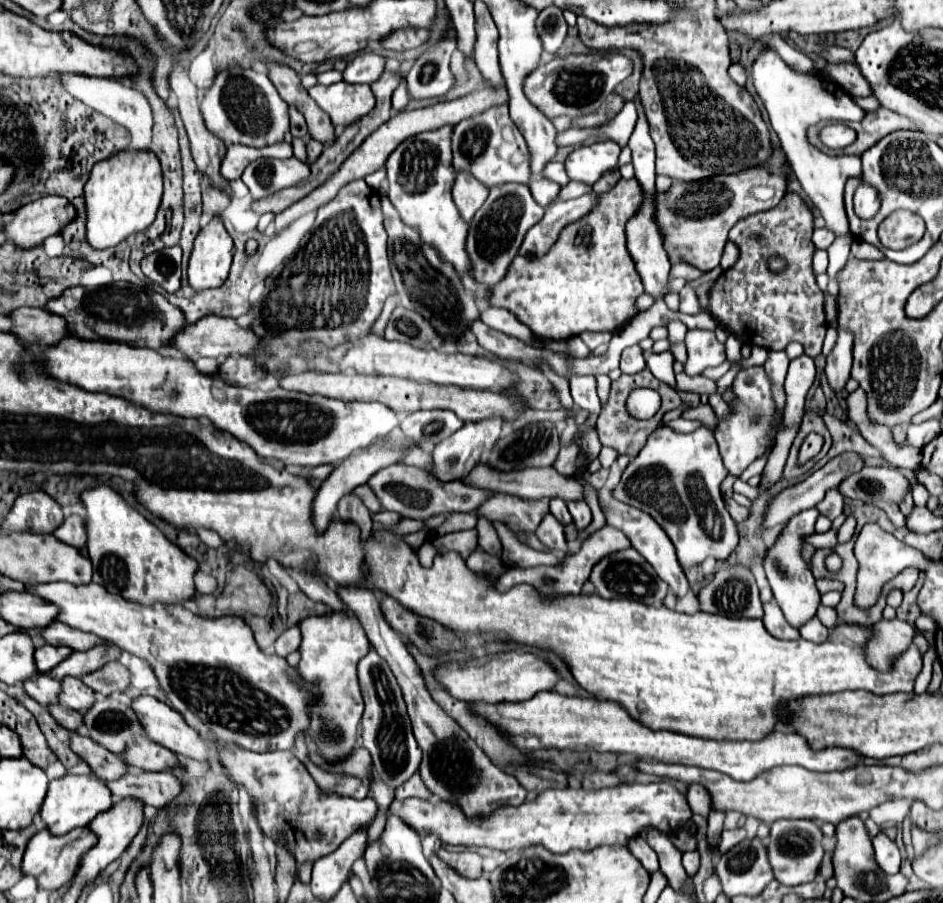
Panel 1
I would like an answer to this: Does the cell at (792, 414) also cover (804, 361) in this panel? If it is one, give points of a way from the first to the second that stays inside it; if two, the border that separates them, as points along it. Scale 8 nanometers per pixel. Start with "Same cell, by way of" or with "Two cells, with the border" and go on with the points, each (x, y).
Same cell, by way of (808, 372)

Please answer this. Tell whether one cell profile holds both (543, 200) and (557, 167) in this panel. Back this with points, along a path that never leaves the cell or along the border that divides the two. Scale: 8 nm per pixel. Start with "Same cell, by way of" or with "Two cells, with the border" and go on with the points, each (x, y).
Two cells, with the border (542, 175), (549, 178), (549, 180), (554, 180), (555, 182), (558, 182), (559, 186), (562, 187)

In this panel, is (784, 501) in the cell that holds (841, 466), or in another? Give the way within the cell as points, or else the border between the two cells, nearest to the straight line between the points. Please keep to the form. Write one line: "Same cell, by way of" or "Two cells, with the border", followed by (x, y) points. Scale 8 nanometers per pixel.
Same cell, by way of (831, 478), (788, 507)

